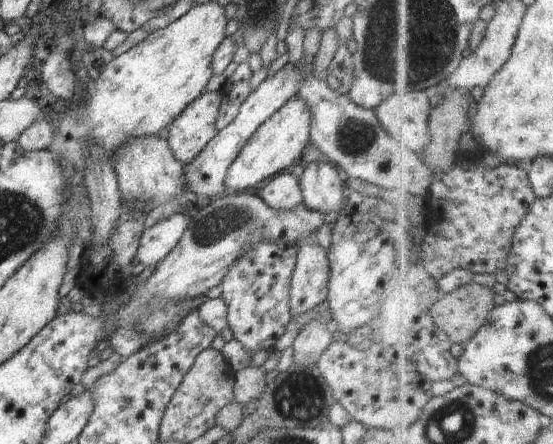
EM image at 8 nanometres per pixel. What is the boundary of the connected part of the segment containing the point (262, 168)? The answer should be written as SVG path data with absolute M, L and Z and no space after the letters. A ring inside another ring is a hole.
M299 96L289 99L279 110L275 111L247 141L237 158L231 163L225 179L226 193L240 193L253 188L261 180L279 174L289 168L301 150L310 140L310 124L312 119L311 107Z

